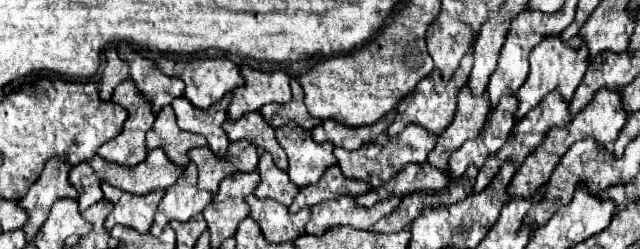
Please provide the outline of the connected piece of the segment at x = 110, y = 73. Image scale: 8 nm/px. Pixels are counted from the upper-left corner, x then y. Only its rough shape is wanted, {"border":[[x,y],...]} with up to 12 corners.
{"border":[[116,47],[106,51],[100,97],[110,101],[112,91],[128,79],[128,63],[118,59]]}

